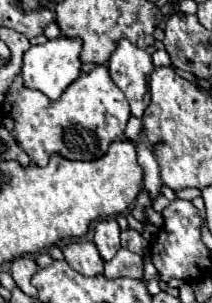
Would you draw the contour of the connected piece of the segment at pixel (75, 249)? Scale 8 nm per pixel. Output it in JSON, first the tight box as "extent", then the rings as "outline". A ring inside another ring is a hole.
{"extent":[65,241,103,275],"outline":[[[71,241],[65,249],[65,261],[83,275],[99,275],[103,273],[103,259],[93,241]]]}

